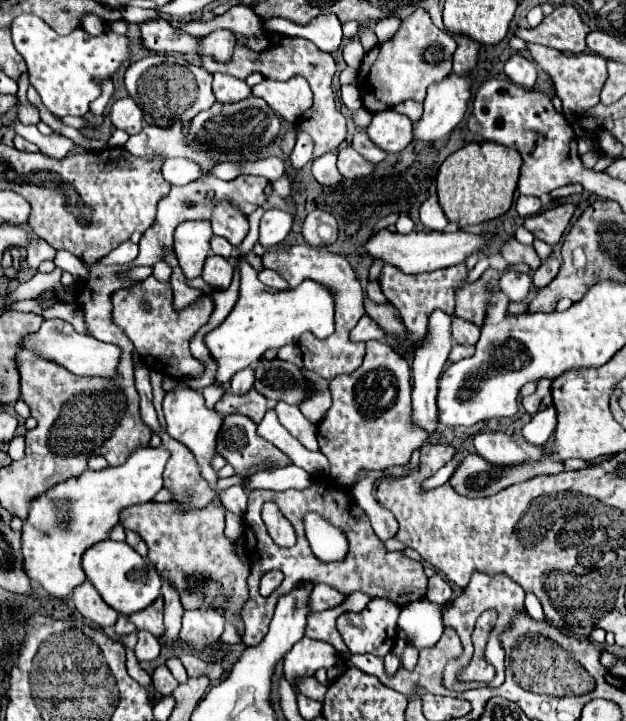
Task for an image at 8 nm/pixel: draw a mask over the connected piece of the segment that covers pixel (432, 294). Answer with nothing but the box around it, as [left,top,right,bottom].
[379,263,467,353]

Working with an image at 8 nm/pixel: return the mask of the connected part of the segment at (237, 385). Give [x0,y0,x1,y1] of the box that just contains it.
[229,367,255,395]

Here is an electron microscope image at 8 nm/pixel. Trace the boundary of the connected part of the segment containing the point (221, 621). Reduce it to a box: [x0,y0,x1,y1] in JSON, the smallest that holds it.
[181,607,225,651]

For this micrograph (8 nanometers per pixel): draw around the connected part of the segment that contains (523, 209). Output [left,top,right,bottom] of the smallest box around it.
[515,195,541,213]

